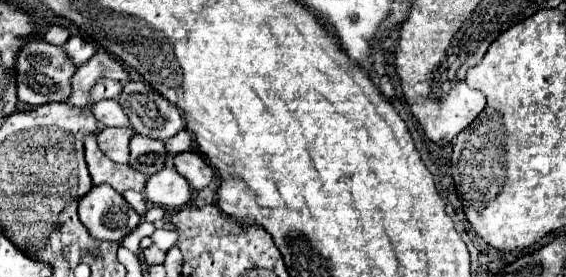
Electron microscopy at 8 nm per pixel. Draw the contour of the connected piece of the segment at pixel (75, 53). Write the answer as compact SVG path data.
M80 35L70 37L70 39L66 41L66 45L62 45L62 49L66 51L68 59L70 59L76 67L82 67L82 65L96 53L96 47L94 47L90 41L86 41L84 37L80 37Z

